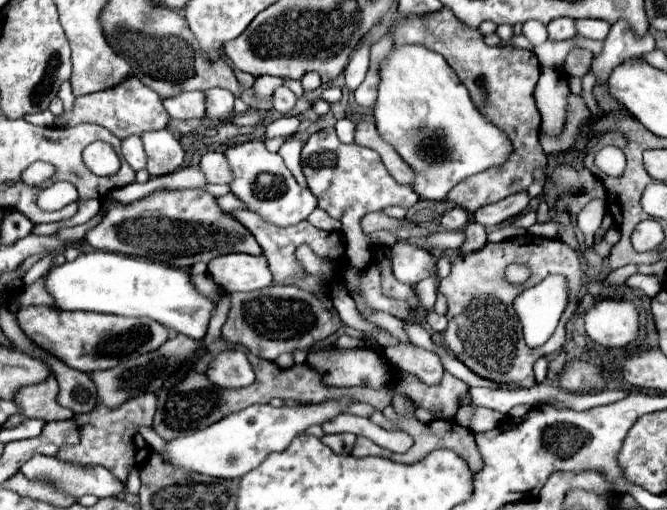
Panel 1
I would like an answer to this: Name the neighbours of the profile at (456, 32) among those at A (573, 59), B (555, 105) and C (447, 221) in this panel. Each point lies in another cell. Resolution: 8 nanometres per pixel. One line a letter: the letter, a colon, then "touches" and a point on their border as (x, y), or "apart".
A: apart
B: touches (534, 100)
C: touches (461, 207)

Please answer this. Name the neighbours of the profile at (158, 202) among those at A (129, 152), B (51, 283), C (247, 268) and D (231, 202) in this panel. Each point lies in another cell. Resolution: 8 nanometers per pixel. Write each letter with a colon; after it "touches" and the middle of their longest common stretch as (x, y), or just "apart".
A: apart
B: touches (142, 257)
C: touches (234, 252)
D: touches (218, 205)

